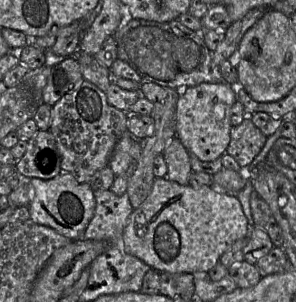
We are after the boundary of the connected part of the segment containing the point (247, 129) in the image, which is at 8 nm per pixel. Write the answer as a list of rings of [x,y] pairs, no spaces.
[[[246,116],[240,125],[232,126],[226,153],[232,156],[241,168],[247,169],[261,152],[267,138],[254,125],[251,116]]]

